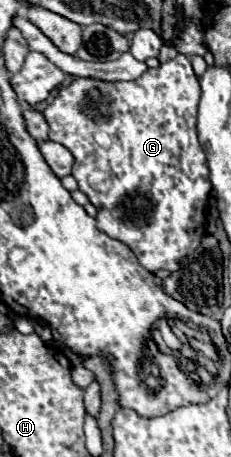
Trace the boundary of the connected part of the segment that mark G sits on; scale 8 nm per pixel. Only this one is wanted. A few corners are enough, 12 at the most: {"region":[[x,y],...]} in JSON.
{"region":[[178,55],[44,111],[98,227],[152,273],[204,235],[200,83]]}

